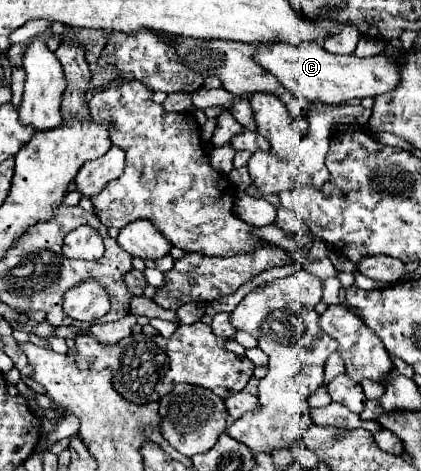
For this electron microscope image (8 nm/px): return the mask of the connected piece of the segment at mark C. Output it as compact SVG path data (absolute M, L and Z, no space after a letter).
M304 42L300 46L288 46L288 44L258 44L254 62L262 66L266 72L278 78L278 82L292 92L296 98L314 102L322 100L328 104L348 102L352 98L366 98L366 96L380 96L390 92L400 78L398 76L398 64L388 62L388 58L372 56L372 58L358 58L358 56L338 56L326 52L320 44Z

